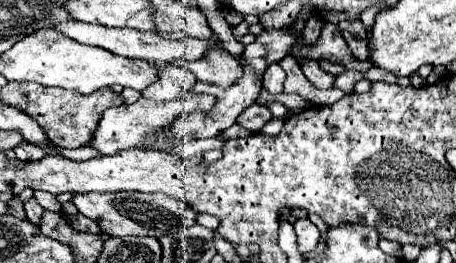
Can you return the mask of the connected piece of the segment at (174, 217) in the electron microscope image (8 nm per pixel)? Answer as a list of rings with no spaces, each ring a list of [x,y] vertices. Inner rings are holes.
[[[89,192],[89,194],[73,194],[73,204],[79,212],[93,222],[99,224],[101,232],[107,236],[153,236],[161,238],[167,234],[175,234],[181,228],[195,224],[195,210],[191,206],[165,196],[165,194],[143,194],[143,192]]]

